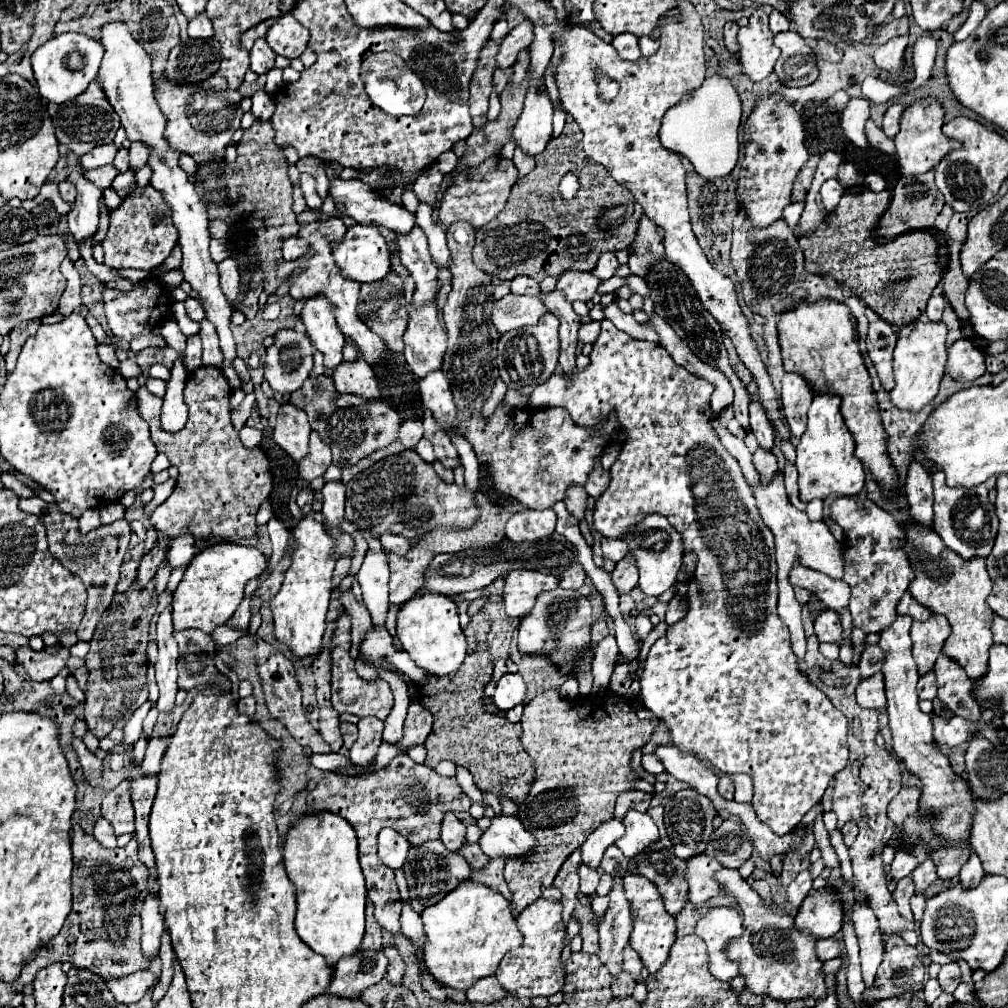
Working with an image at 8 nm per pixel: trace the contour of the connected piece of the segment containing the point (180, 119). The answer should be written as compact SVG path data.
M212 75L198 85L174 85L170 81L162 81L156 85L156 99L166 115L166 141L176 151L192 155L198 163L206 163L212 155L222 157L224 147L232 141L234 131L240 127L242 111L238 107L240 93L228 89L226 79L220 75Z

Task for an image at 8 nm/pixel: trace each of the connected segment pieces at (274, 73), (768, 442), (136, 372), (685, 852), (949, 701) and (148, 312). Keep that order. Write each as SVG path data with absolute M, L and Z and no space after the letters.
M272 69L270 73L266 73L264 91L270 93L270 95L274 95L280 87L282 87L282 71L280 71L280 69Z
M756 395L752 397L748 409L750 409L750 427L758 439L758 445L770 451L774 445L774 429L770 427L770 421L766 419L766 411L762 411L762 405L758 403Z
M126 359L124 363L120 363L120 367L118 367L118 371L124 375L124 377L134 377L134 379L138 379L140 375L142 375L142 369L134 363L134 361L130 361L130 359Z
M682 789L666 801L666 805L664 805L664 825L666 825L668 837L674 845L674 853L680 859L688 859L692 855L704 853L706 843L710 841L712 831L714 831L714 827L712 827L714 815L716 815L716 811L712 807L712 801L704 795L700 795L694 789Z
M940 653L934 665L934 673L938 679L938 699L952 713L968 721L976 721L976 717L980 717L980 709L970 695L972 681L968 679L966 671L962 671L962 667L954 659Z
M150 275L140 283L134 283L134 289L130 291L120 291L110 285L104 285L102 301L104 301L104 311L106 311L106 319L112 335L126 343L130 343L134 337L140 337L140 335L152 335L154 323L158 325L160 319L164 319L166 323L170 317L170 309L172 309L170 297L172 297L170 289L154 275Z

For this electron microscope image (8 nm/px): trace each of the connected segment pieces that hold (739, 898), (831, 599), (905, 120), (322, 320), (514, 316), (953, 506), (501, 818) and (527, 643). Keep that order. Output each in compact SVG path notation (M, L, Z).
M736 869L716 871L714 877L722 883L724 893L732 895L744 913L746 931L740 939L728 943L728 959L740 965L740 973L746 979L746 987L756 995L770 995L780 1001L804 999L812 995L814 999L822 999L826 995L824 975L820 973L822 961L818 961L814 953L816 939L812 935L794 931L794 919L786 909L766 909L758 893L746 883L744 877Z
M796 565L790 573L790 583L794 587L804 587L810 593L814 593L820 601L824 601L824 605L828 609L834 611L842 611L848 607L848 599L850 599L850 587L846 587L844 581L836 581L830 579L824 573L812 571L808 567L800 567Z
M922 99L914 101L902 115L900 119L900 131L894 137L896 143L896 157L900 163L900 171L904 177L914 177L930 171L940 163L940 159L958 147L954 139L948 139L942 133L942 123L944 123L944 109L936 99Z
M314 295L304 301L300 319L306 325L306 333L316 349L324 353L324 367L334 369L342 361L342 347L346 343L346 337L338 331L334 307L330 307L324 295Z
M508 293L502 299L494 301L492 323L498 329L498 333L508 333L512 329L520 329L520 327L538 323L538 319L546 311L548 309L544 307L544 303L536 297Z
M930 463L930 467L934 485L934 531L942 537L946 547L956 551L962 559L988 557L998 531L998 517L994 513L994 505L988 501L988 489L984 485L974 487L974 491L966 491L964 487L948 487L944 483L942 469L934 463Z
M494 815L478 845L488 857L524 857L536 845L534 837L522 827L516 815Z
M560 587L554 591L544 591L538 595L534 611L520 619L518 647L524 653L546 653L550 655L552 663L560 665L562 673L572 673L580 667L576 663L590 661L590 625L590 603L578 591L566 591Z

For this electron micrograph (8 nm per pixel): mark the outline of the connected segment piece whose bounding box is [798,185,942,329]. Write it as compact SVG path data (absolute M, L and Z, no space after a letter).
M862 185L848 189L838 207L816 227L812 235L800 237L804 269L814 275L830 275L848 285L874 313L892 327L902 329L918 321L926 309L932 289L942 279L938 265L938 243L930 231L908 231L898 239L882 241L874 237L874 227L890 205L890 193L872 193Z

